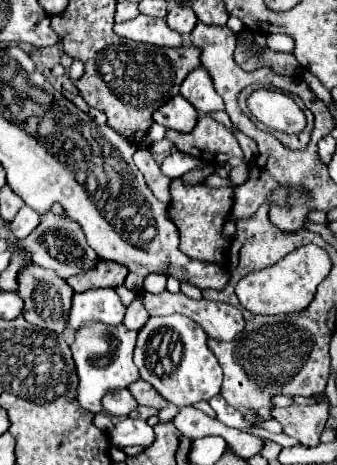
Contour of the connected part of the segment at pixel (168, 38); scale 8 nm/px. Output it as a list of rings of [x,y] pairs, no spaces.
[[[136,16],[134,20],[122,22],[114,26],[114,32],[122,38],[134,40],[134,42],[144,42],[144,44],[152,44],[152,46],[170,46],[170,48],[178,48],[184,44],[182,36],[178,32],[172,32],[172,28],[168,28],[166,20],[158,20],[158,18],[150,18],[150,16]]]

